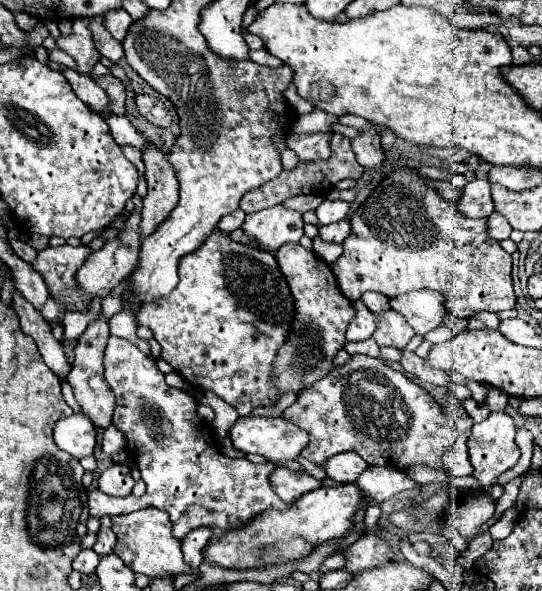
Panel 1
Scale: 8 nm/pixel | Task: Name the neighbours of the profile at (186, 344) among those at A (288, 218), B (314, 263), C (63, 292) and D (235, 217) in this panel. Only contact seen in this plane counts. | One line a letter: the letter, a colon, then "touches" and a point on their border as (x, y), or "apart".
A: touches (265, 250)
B: touches (289, 323)
C: apart
D: touches (222, 232)

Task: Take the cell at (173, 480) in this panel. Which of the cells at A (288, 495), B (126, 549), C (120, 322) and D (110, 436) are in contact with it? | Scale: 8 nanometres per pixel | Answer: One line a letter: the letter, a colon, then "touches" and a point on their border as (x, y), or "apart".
A: touches (273, 487)
B: touches (155, 508)
C: touches (132, 343)
D: touches (122, 433)

